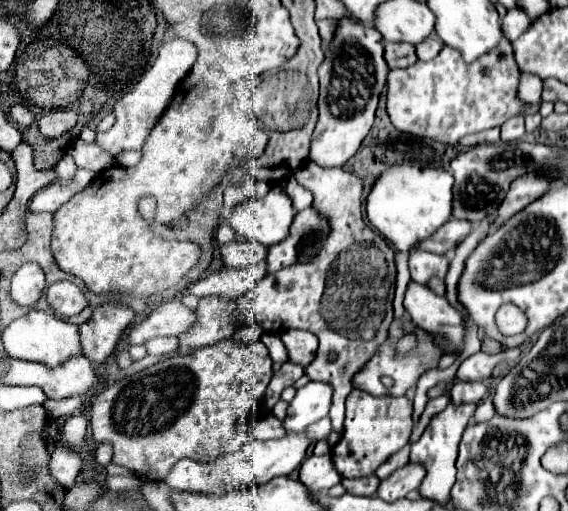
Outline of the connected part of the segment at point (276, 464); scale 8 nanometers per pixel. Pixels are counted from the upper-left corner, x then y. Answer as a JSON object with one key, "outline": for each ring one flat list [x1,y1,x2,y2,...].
{"outline":[[323,417,319,423,313,423,307,427,307,431,301,431,299,435,287,433,281,439,271,439,271,441,249,441,245,443,237,453,231,453,227,457,221,457,211,463,201,463,193,459,181,459,173,465,169,475,163,479,171,489,175,491,203,491,203,493,221,493,221,491,231,491,239,487,249,487,249,485,263,485,273,477,279,475,289,475,293,473,299,463,305,459,305,451,311,443,317,443,321,439,327,439,331,433,331,419]]}

